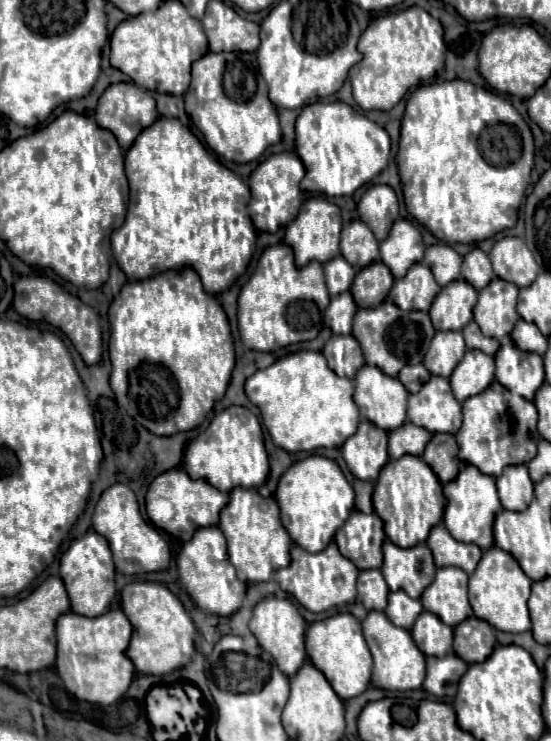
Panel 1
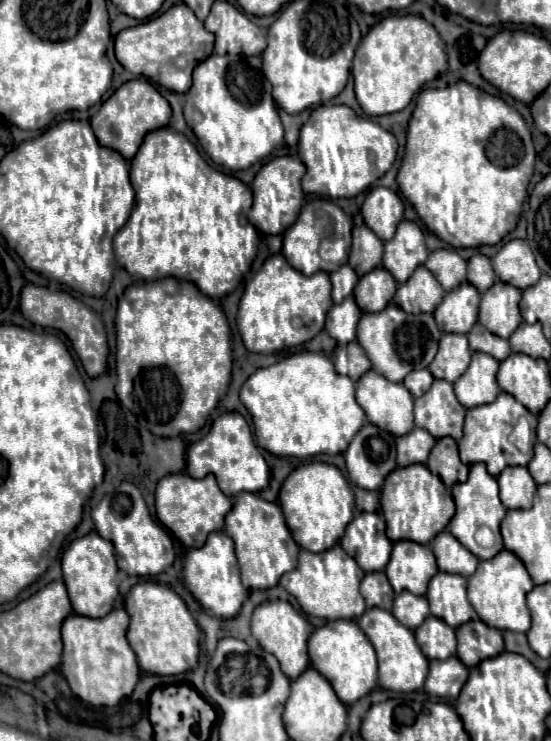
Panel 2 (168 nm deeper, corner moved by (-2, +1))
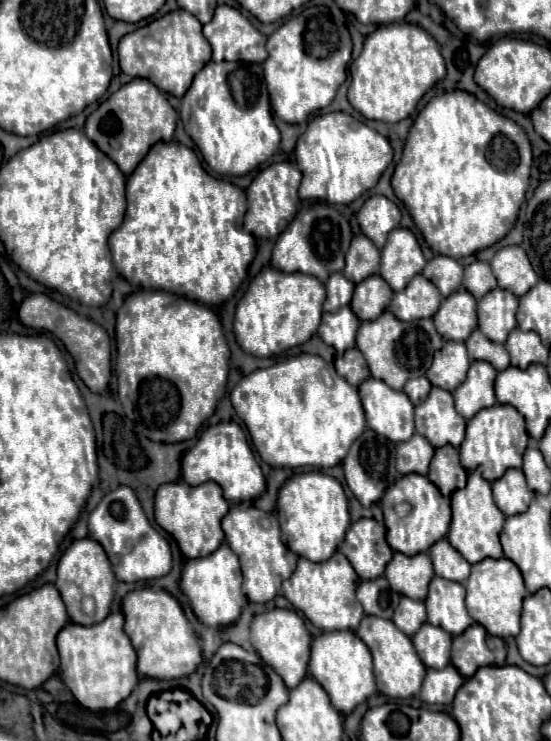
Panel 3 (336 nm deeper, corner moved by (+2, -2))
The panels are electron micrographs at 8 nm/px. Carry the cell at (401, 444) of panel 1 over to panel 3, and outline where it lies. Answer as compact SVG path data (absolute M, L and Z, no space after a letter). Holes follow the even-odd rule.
M414 433L412 439L396 445L396 467L402 475L408 473L426 475L432 455L434 455L434 447L422 435Z

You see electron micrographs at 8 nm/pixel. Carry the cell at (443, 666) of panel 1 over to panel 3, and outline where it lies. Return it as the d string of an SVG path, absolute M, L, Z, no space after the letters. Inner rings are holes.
M452 665L444 667L444 671L428 671L424 687L420 691L420 699L430 705L450 705L462 683L462 675Z

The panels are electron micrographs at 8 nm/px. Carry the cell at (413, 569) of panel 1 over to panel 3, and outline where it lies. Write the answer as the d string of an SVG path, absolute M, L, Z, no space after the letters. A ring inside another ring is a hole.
M394 553L392 563L386 567L386 579L392 583L392 589L410 599L426 599L428 583L432 577L434 569L428 553L412 557Z

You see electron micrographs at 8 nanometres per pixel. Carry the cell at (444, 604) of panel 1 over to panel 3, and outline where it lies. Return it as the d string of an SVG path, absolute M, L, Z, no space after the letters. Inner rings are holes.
M434 577L424 605L428 611L428 623L442 627L454 637L474 623L464 605L464 585L456 581Z

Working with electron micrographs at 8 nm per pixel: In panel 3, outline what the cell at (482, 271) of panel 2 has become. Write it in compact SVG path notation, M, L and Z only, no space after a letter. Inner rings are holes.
M474 261L464 269L464 287L476 297L482 299L488 291L496 287L496 277L492 275L492 269L484 261Z

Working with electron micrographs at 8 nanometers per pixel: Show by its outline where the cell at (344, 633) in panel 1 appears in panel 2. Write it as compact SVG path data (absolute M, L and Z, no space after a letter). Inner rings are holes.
M330 620L324 626L316 628L308 640L308 654L310 664L332 684L336 696L344 700L344 704L352 704L372 692L376 688L378 680L378 666L376 666L376 654L370 644L370 640L360 632L358 624L354 620Z

